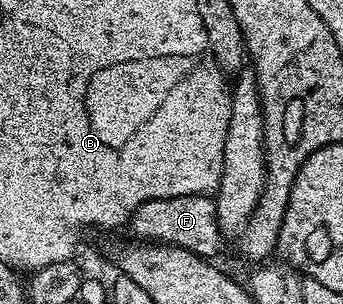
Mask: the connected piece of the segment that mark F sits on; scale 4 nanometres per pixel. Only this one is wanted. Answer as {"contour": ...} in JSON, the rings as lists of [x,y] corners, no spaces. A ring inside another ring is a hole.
{"contour":[[[203,194],[194,196],[174,196],[144,202],[130,216],[130,226],[137,239],[163,242],[169,246],[181,246],[200,257],[211,259],[216,245],[222,239],[222,231],[216,222],[216,203]]]}

